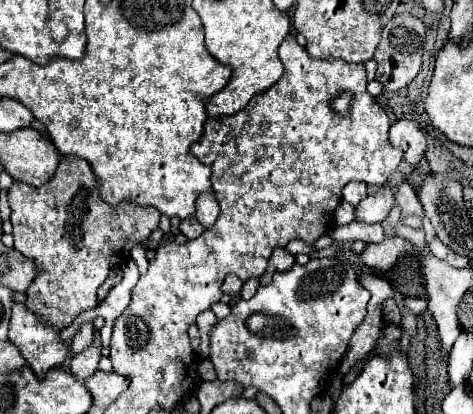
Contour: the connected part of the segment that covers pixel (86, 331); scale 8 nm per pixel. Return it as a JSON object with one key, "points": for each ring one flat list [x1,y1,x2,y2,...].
{"points":[[92,321,82,323,80,329,78,329,78,333,76,333,74,339,72,339,70,353,72,353,72,355,78,355,78,353,84,351,88,345,92,345,92,339,94,339,94,327,92,327]]}

